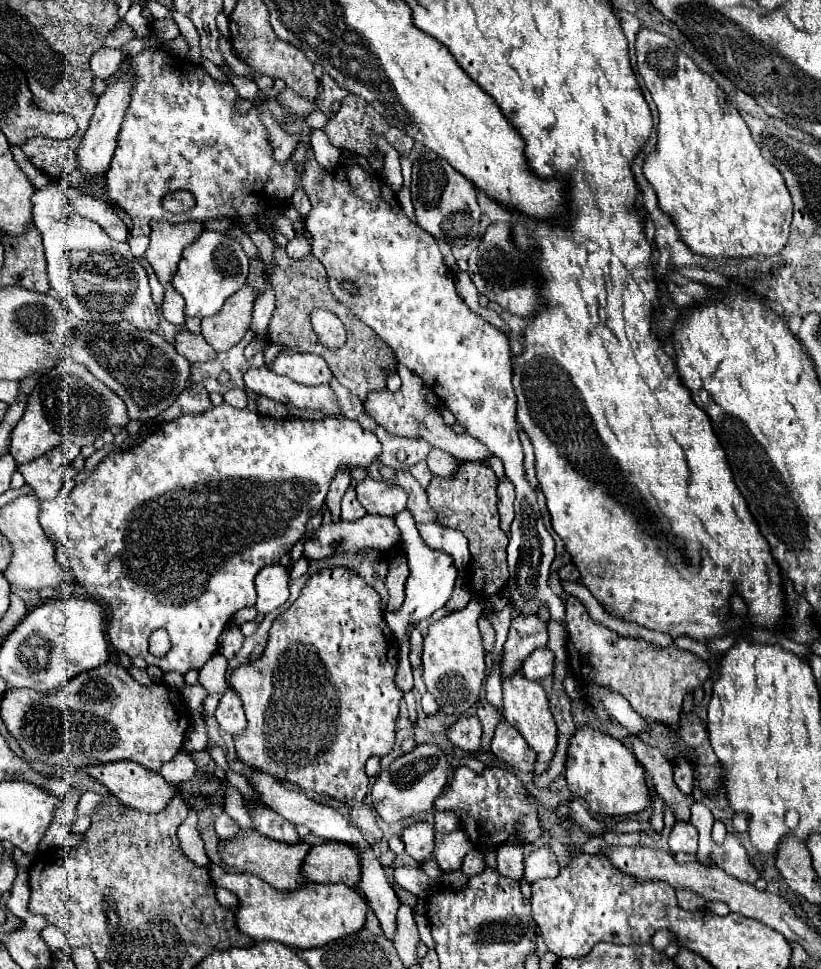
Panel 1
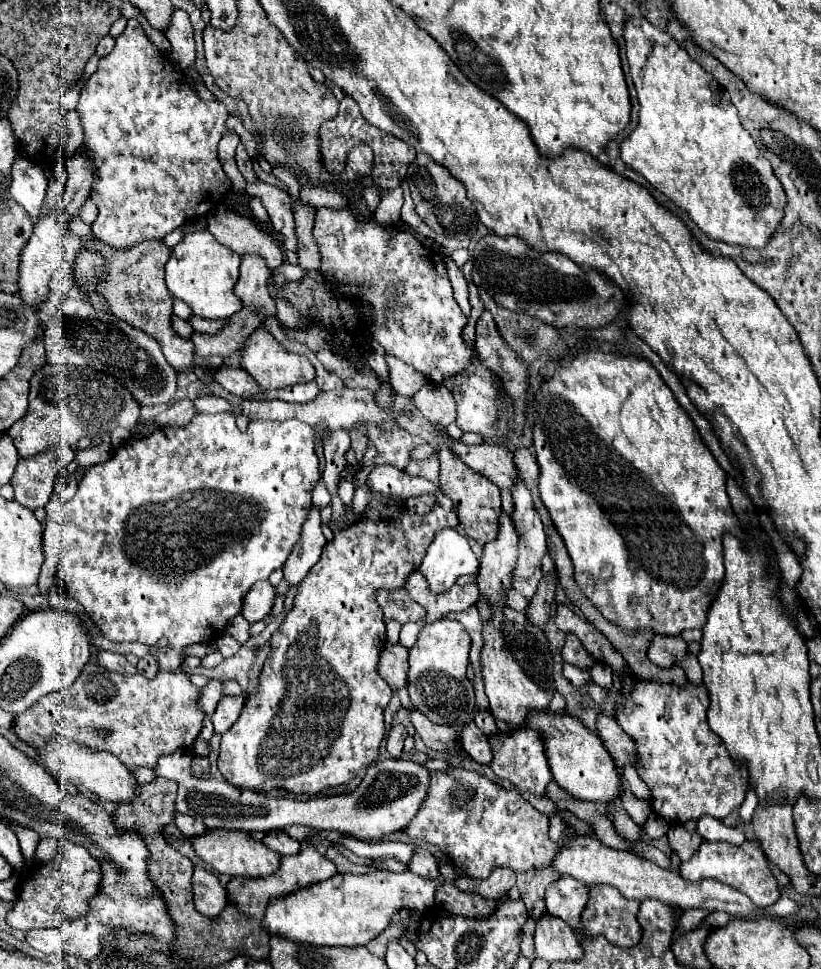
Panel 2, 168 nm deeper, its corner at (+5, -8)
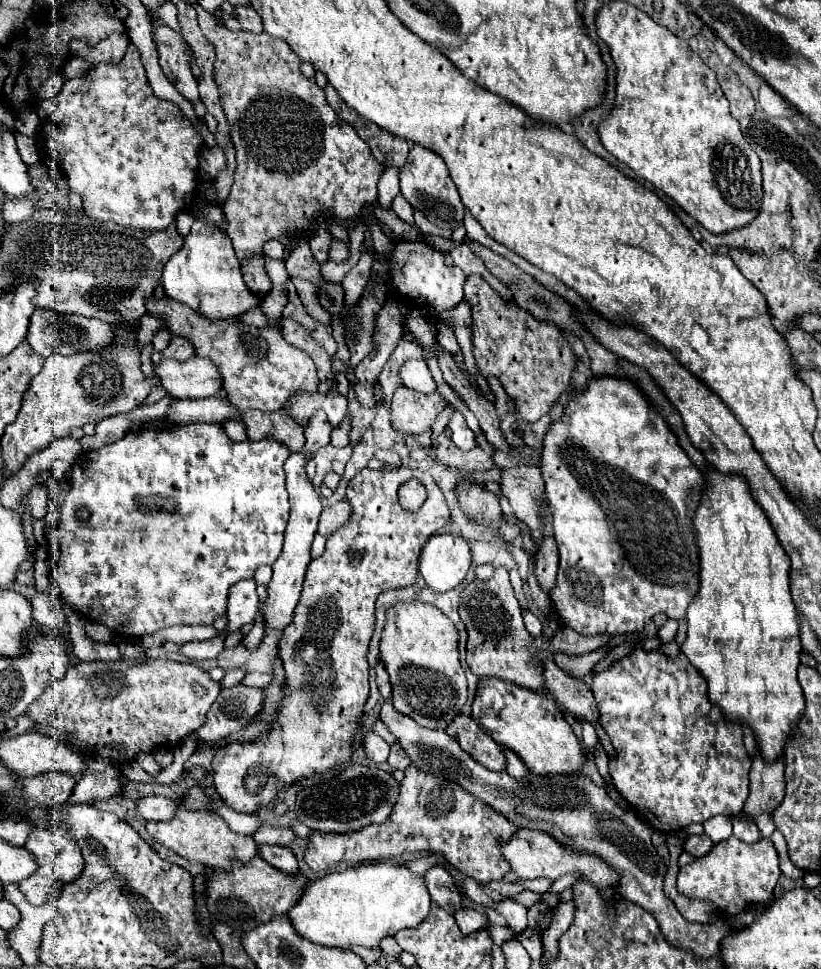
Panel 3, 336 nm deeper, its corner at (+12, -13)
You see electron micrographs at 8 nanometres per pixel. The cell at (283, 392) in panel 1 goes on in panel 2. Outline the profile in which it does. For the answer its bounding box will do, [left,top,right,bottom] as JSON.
[213,366,259,396]

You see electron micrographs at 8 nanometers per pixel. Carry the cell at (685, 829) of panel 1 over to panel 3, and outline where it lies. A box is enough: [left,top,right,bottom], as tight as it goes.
[684,835,712,857]

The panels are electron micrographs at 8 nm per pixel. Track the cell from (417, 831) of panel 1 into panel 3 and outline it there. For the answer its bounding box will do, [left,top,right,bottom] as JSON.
[424,865,462,913]

